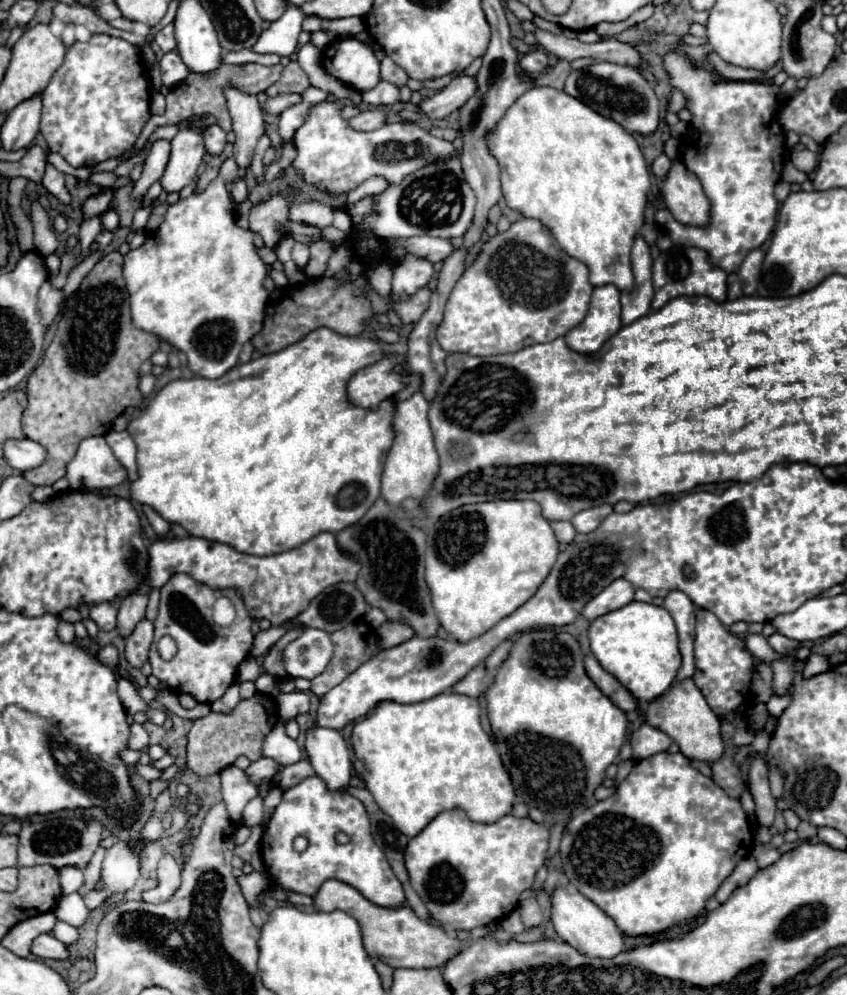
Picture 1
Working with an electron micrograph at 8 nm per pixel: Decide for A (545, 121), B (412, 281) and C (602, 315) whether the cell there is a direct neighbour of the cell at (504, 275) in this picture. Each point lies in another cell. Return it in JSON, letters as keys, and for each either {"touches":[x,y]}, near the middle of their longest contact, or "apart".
{"A":{"touches":[561,247]},"B":"apart","C":{"touches":[584,315]}}

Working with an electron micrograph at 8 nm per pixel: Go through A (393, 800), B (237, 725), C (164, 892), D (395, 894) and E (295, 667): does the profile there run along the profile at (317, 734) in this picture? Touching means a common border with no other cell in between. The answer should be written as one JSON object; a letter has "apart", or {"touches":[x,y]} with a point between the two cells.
{"A":{"touches":[350,749]},"B":"apart","C":"apart","D":{"touches":[327,786]},"E":"apart"}

